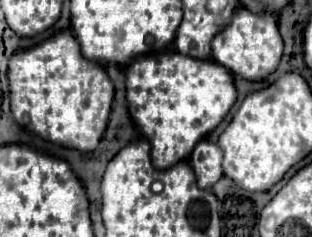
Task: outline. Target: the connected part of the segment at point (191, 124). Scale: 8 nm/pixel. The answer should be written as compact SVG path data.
M176 51L136 59L126 71L128 109L132 121L152 145L152 163L158 171L190 157L198 141L206 139L236 103L232 75L218 63L198 63Z

